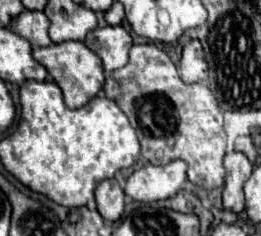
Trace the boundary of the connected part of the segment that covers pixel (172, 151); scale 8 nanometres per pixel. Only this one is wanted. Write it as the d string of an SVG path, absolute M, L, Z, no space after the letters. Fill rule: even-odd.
M135 44L129 52L129 64L115 70L111 74L113 78L105 80L103 92L107 98L111 98L129 118L131 126L135 128L139 142L141 142L141 154L145 160L149 160L155 166L165 166L171 160L185 160L189 164L189 182L213 190L221 188L225 182L225 168L223 158L227 150L227 134L223 130L223 110L219 108L213 92L205 82L197 84L183 84L179 78L179 72L165 50L161 50L157 44Z

